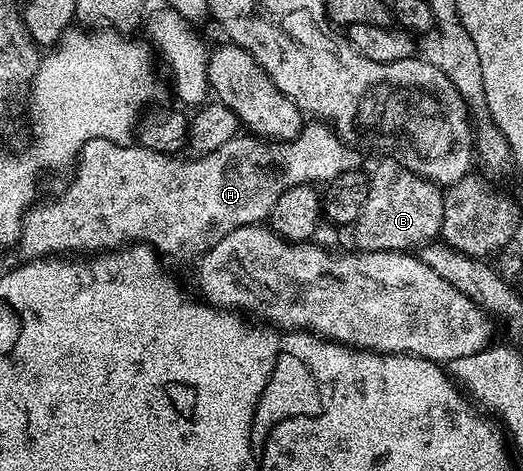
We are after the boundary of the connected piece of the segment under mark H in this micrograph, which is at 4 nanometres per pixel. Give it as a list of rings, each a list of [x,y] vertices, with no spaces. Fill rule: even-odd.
[[[327,122],[304,123],[302,130],[286,142],[262,142],[254,135],[238,134],[230,138],[229,142],[225,142],[216,152],[198,158],[188,158],[189,160],[179,160],[183,158],[175,154],[154,152],[142,146],[127,147],[131,146],[128,146],[126,143],[115,144],[113,141],[105,138],[93,138],[89,142],[85,142],[85,146],[79,151],[79,159],[73,165],[75,177],[64,186],[63,193],[60,196],[53,197],[52,200],[45,201],[44,204],[42,202],[36,203],[24,216],[23,233],[19,236],[17,245],[17,252],[20,252],[23,258],[59,258],[64,254],[98,254],[108,250],[118,250],[126,245],[138,242],[150,244],[156,252],[164,257],[176,256],[179,260],[192,259],[191,261],[194,261],[202,256],[204,252],[208,252],[217,242],[221,242],[221,238],[225,238],[233,230],[249,226],[250,224],[263,224],[277,206],[277,198],[281,198],[281,194],[285,194],[285,190],[289,190],[293,185],[312,184],[320,186],[319,184],[323,183],[323,185],[326,185],[328,182],[335,181],[346,172],[352,172],[360,167],[359,156],[354,152],[356,149],[352,145],[346,144],[342,136]]]

